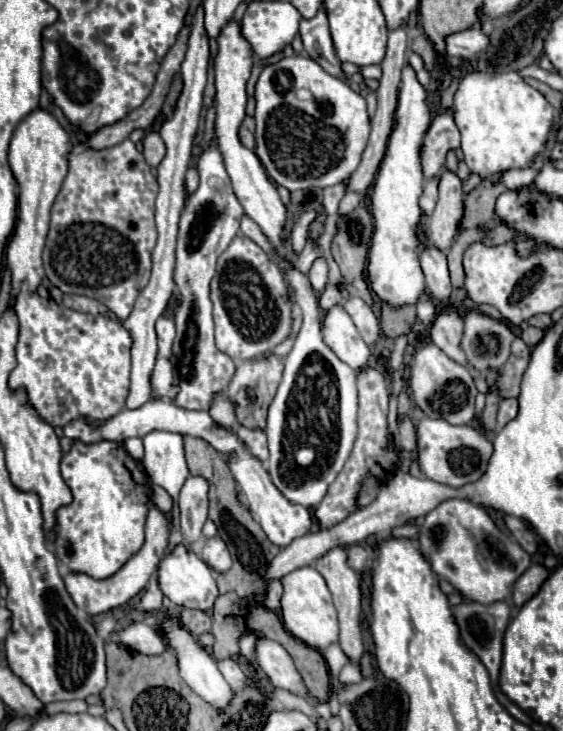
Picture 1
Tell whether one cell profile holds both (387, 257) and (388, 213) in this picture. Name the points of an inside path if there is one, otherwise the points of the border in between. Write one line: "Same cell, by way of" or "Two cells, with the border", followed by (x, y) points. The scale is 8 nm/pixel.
Same cell, by way of (382, 235)

